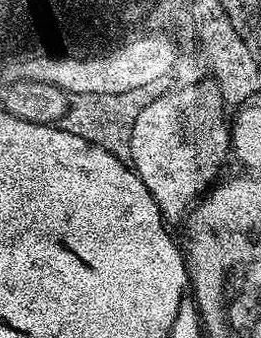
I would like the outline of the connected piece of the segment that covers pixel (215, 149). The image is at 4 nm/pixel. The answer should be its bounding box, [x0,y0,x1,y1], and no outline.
[133,85,231,225]

